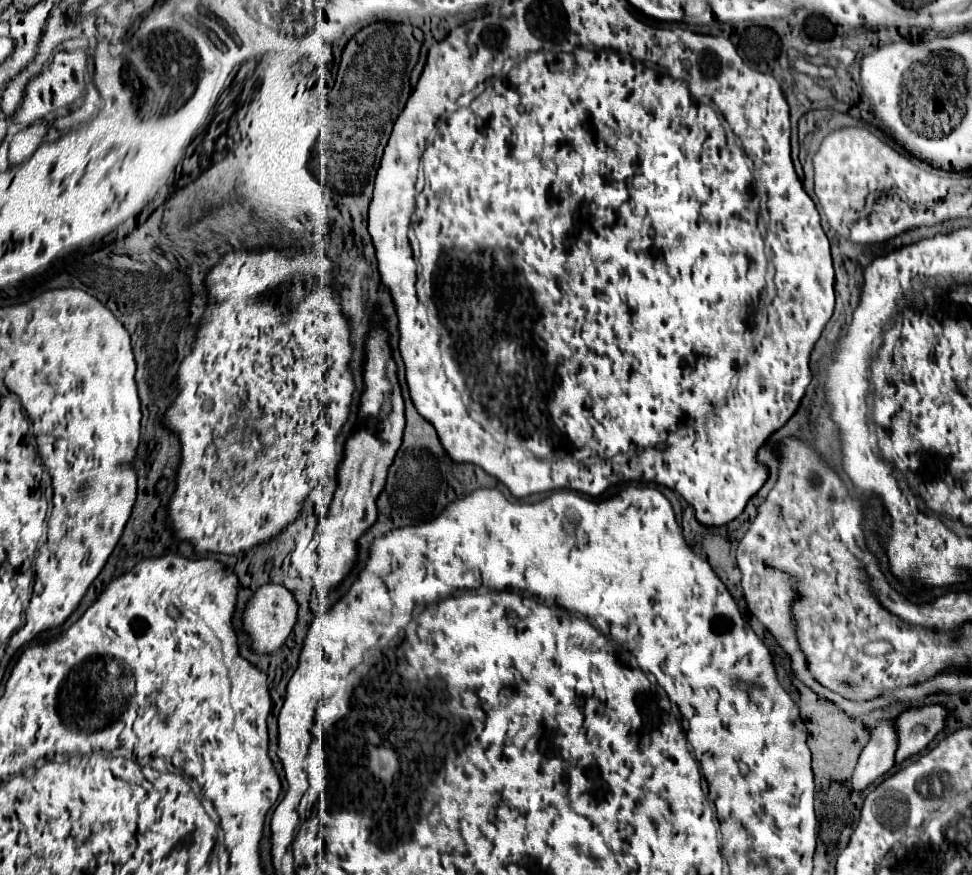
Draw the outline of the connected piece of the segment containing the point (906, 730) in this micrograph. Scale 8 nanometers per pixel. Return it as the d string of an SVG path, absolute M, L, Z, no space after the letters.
M922 705L904 711L896 721L900 747L896 751L896 763L920 753L926 745L946 727L948 711L942 705Z

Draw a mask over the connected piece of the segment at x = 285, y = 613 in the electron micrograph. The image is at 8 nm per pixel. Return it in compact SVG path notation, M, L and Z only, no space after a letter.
M282 585L260 587L248 601L248 607L244 611L244 629L252 639L252 649L256 653L276 653L296 623L296 609L298 605L286 587Z

